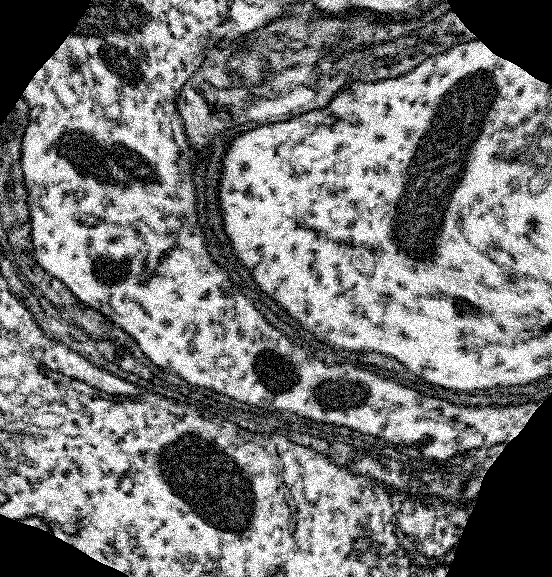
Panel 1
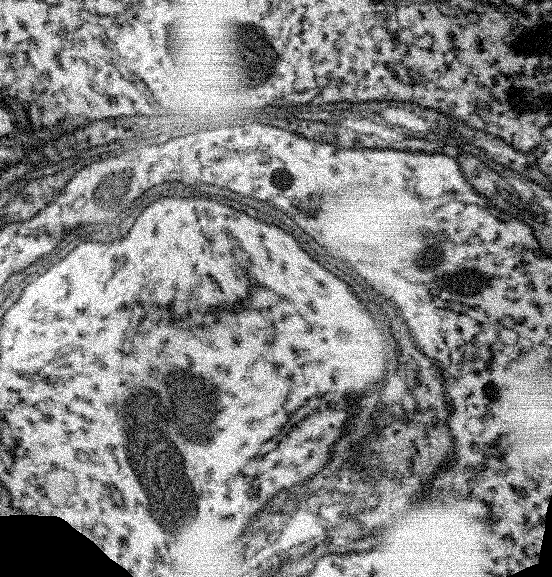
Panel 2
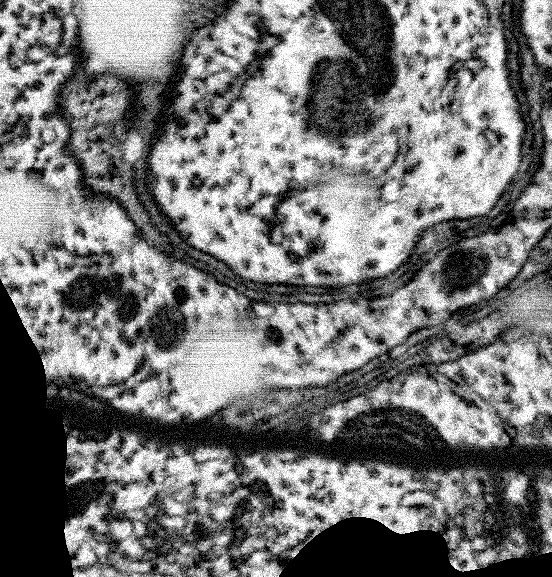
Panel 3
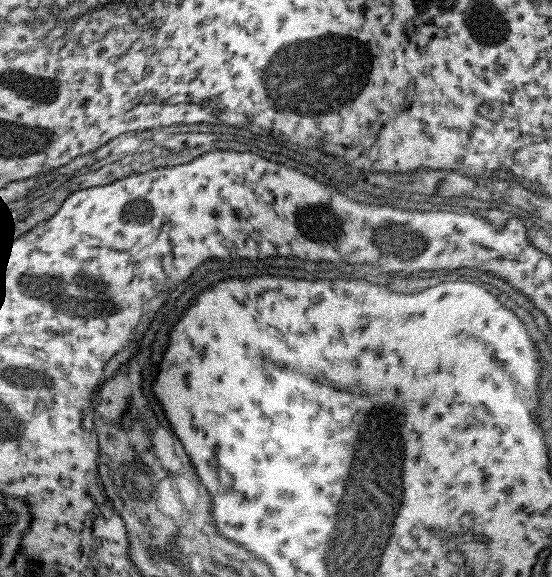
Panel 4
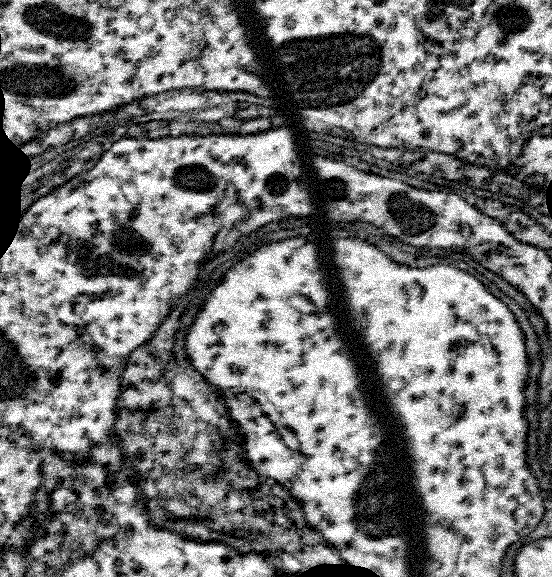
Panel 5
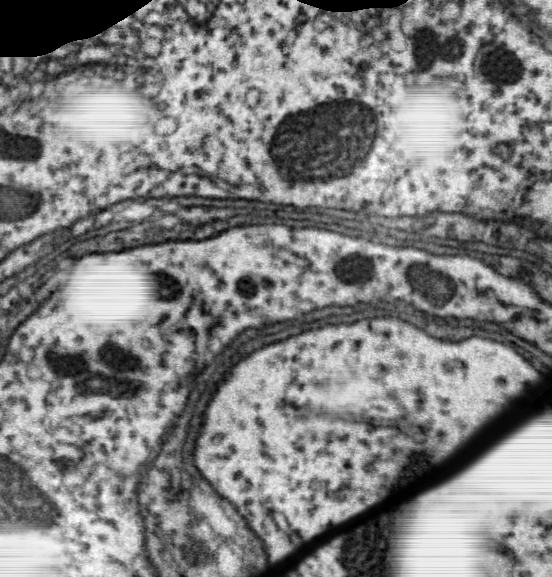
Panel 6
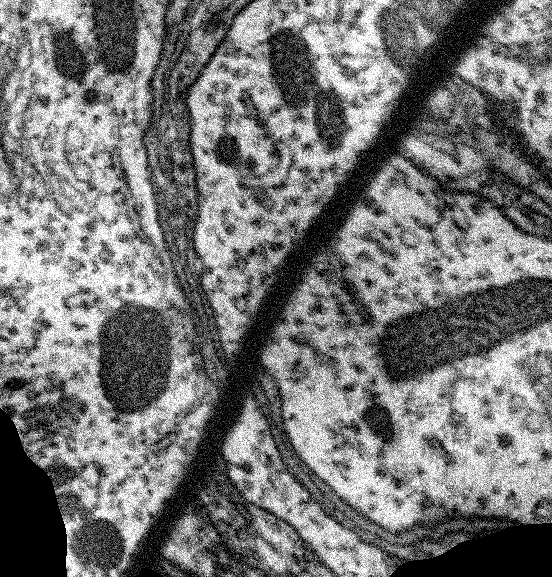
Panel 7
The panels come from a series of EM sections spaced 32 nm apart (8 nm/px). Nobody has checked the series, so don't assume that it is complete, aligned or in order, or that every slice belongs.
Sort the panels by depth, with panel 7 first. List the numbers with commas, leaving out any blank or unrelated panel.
7, 1, 4, 6, 5, 2, 3

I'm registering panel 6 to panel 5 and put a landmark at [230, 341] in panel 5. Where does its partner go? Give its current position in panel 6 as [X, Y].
[232, 452]

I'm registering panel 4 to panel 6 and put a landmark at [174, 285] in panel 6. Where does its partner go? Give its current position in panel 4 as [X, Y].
[151, 210]

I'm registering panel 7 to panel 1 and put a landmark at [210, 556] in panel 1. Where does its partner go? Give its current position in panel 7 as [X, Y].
[75, 399]

